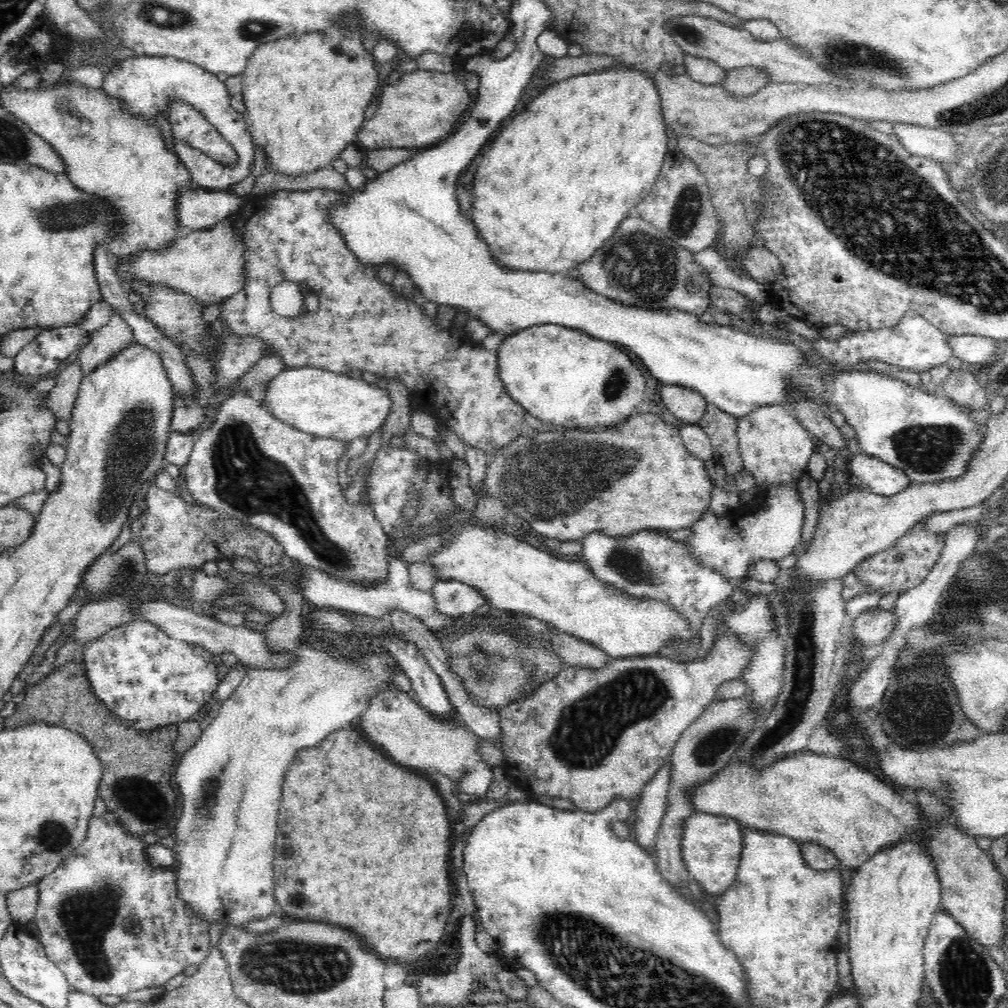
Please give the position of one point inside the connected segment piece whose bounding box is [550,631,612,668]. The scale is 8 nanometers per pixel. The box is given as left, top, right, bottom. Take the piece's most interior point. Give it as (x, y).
(574, 651)

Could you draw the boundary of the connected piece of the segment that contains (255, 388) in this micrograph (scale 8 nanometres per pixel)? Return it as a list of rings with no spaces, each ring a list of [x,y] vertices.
[[[266,355],[258,360],[248,374],[240,378],[240,386],[236,390],[248,390],[254,400],[262,402],[266,398],[269,381],[278,376],[285,367],[280,356]]]

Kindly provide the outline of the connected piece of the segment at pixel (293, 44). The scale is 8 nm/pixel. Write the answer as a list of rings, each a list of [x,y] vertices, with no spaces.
[[[356,20],[326,34],[302,34],[258,46],[242,74],[242,94],[247,133],[256,146],[265,150],[267,168],[282,176],[300,176],[332,166],[340,158],[340,152],[355,143],[356,134],[366,121],[366,108],[379,94],[376,68],[372,51],[362,48],[362,34]]]

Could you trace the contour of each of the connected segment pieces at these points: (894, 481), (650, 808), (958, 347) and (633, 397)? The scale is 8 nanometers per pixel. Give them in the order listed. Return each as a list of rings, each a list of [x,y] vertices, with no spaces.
[[[853,449],[848,456],[848,468],[873,493],[893,495],[911,486],[903,470]]]
[[[672,757],[667,758],[640,794],[640,803],[637,806],[631,833],[634,841],[648,855],[655,855],[656,836],[658,836],[658,830],[662,828],[662,818],[668,810],[670,778],[672,778]]]
[[[948,335],[948,343],[952,347],[952,356],[956,356],[969,364],[980,364],[983,367],[996,362],[1001,357],[1003,346],[988,336]]]
[[[539,324],[506,336],[497,350],[506,393],[546,424],[596,430],[622,423],[646,400],[646,380],[614,343],[560,324]]]

